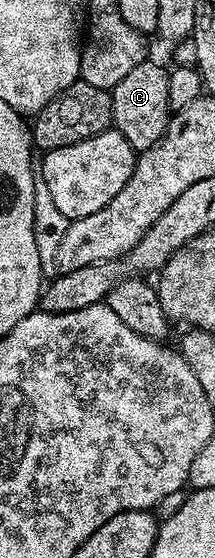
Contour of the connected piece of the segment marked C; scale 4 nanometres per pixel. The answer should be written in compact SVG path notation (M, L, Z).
M152 62L138 65L138 69L134 69L123 81L118 81L118 85L114 85L110 92L115 130L126 137L128 144L137 153L150 149L165 135L168 121L174 114L168 92L169 72Z

